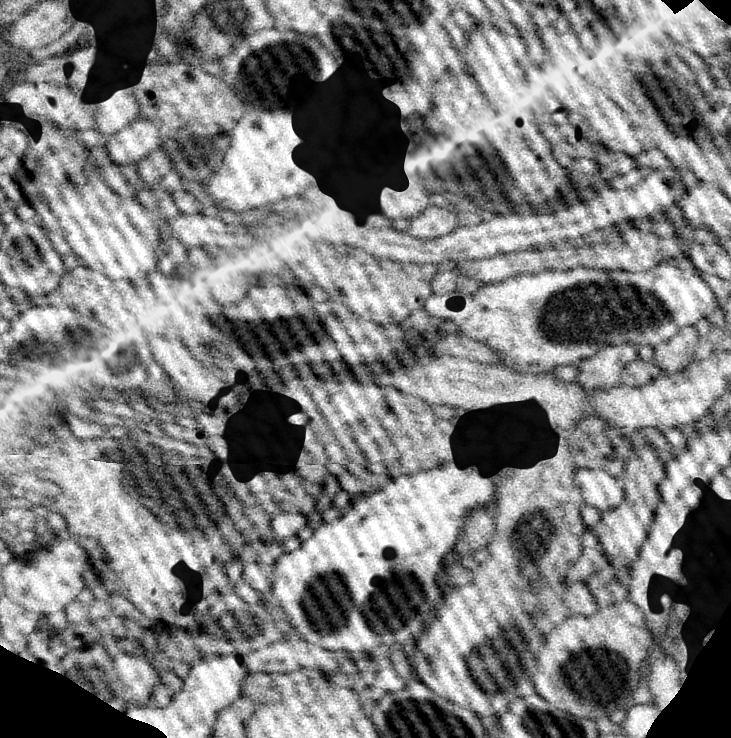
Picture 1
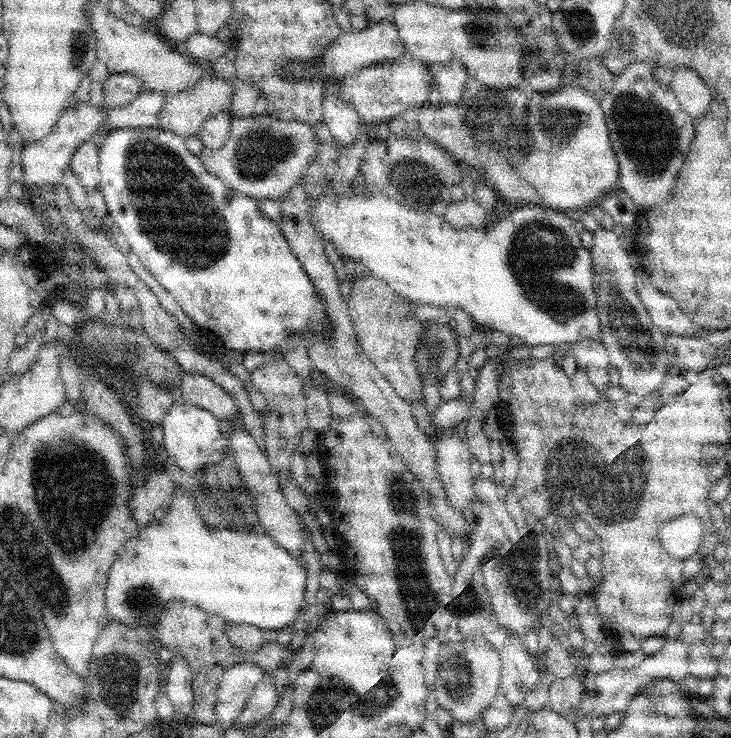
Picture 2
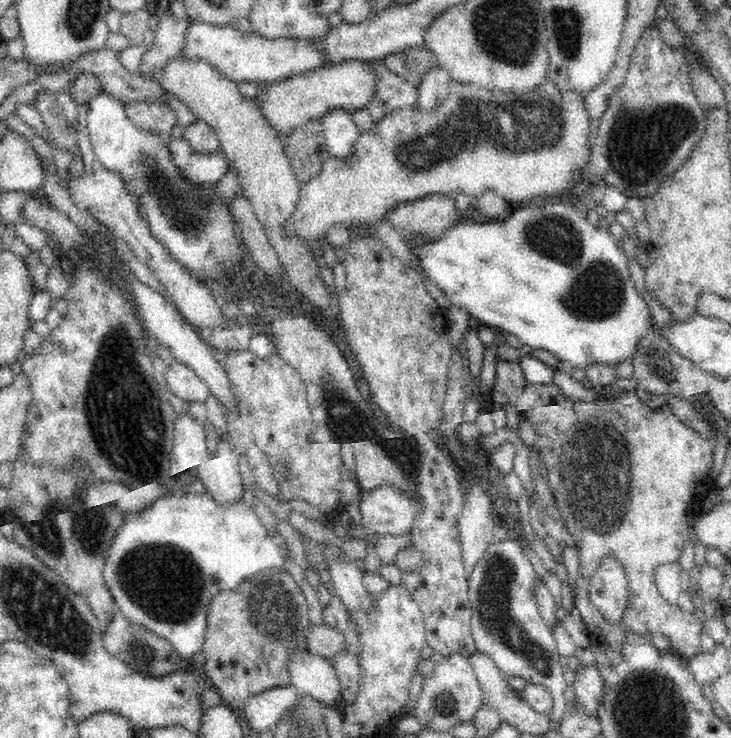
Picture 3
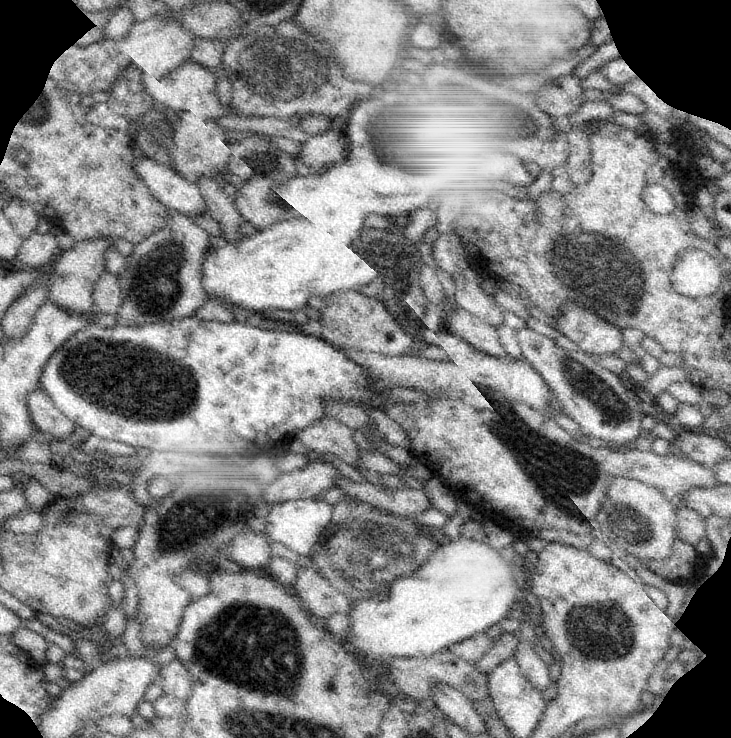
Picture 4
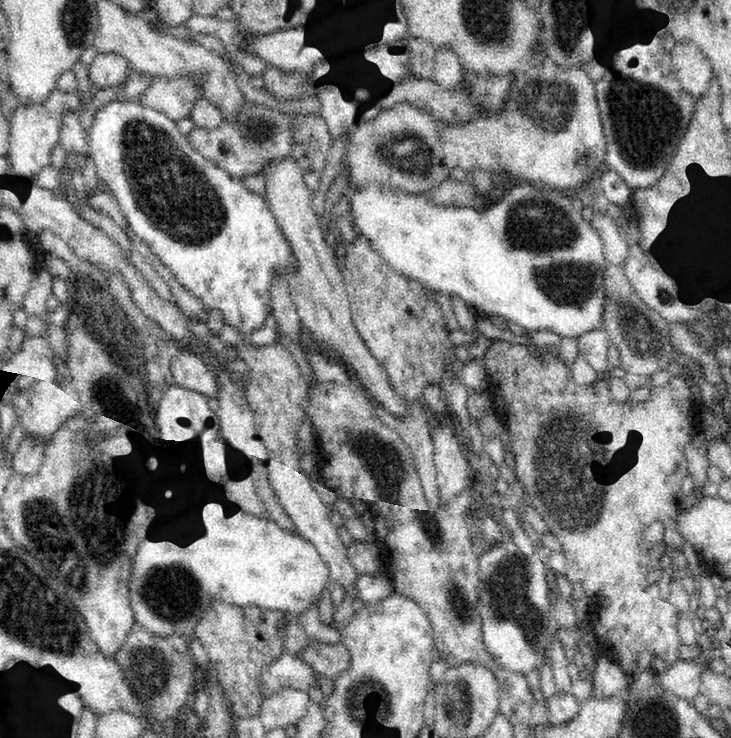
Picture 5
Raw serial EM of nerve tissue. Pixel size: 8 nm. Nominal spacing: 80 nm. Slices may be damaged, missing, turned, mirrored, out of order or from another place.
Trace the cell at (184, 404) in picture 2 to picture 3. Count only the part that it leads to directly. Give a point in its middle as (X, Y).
(218, 471)

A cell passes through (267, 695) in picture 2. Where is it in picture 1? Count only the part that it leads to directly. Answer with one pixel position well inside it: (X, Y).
(117, 107)

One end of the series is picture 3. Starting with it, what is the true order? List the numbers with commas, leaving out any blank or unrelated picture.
3, 1, 5, 2, 4

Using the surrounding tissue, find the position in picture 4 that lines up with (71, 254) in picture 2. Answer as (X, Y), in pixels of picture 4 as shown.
(91, 487)

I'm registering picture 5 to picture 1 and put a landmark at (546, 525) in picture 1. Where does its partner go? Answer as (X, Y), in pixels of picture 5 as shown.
(396, 142)

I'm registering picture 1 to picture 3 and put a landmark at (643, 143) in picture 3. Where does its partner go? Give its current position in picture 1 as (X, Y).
(421, 733)

